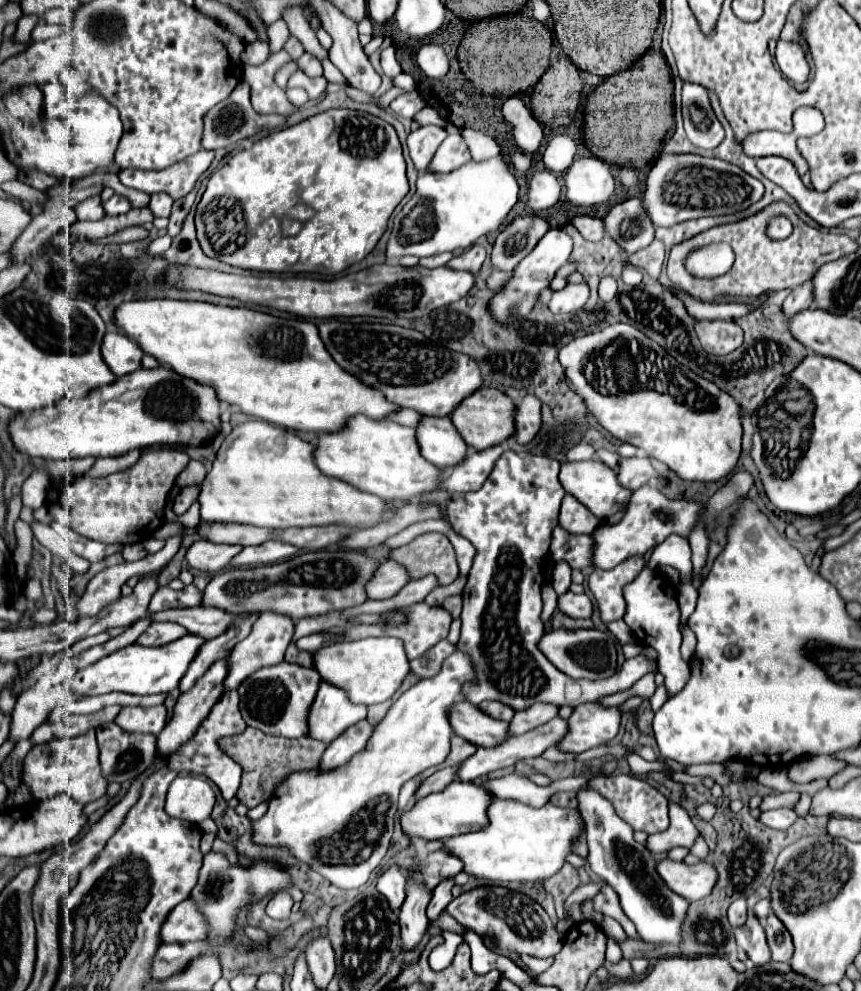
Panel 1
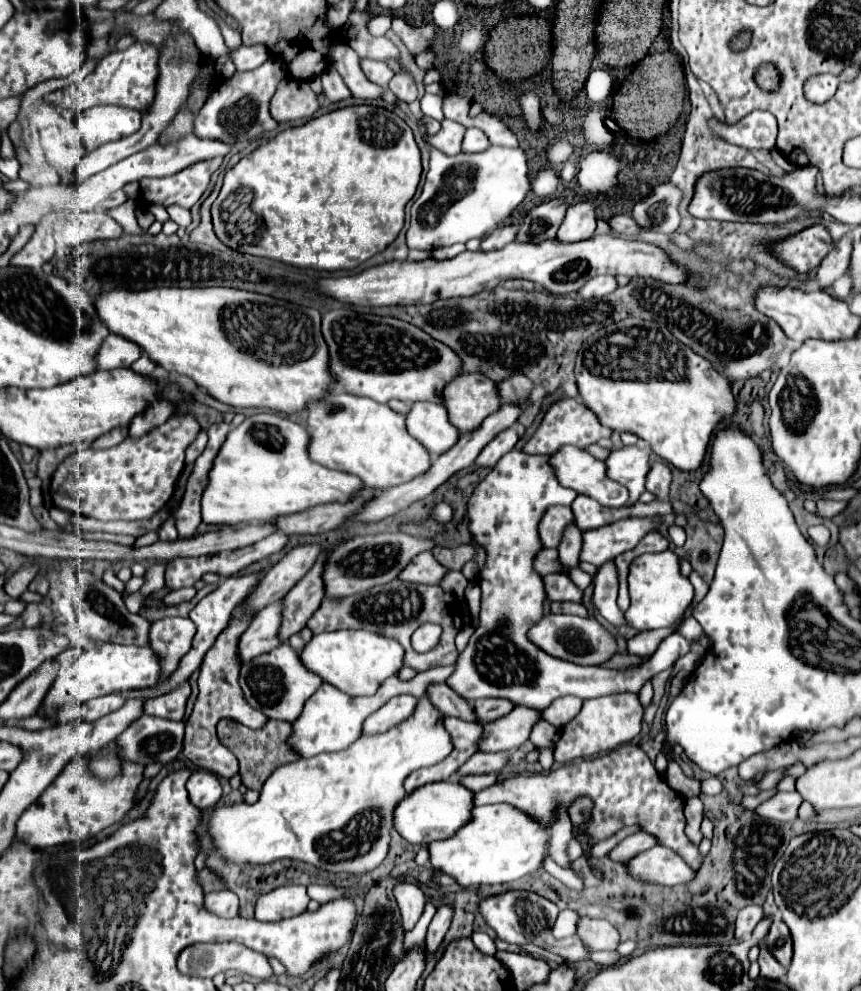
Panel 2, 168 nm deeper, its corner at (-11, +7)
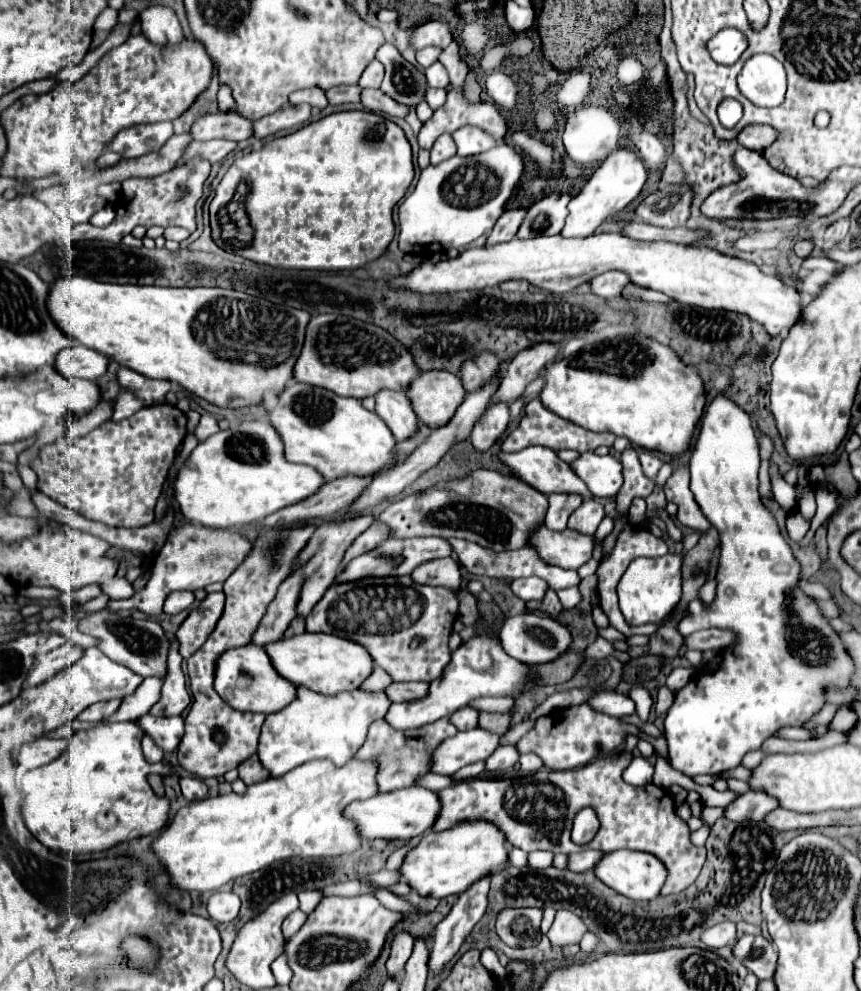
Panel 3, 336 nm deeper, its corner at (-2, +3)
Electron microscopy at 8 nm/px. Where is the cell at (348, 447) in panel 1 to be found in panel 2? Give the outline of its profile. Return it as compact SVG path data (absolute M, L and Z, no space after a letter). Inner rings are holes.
M331 388L323 400L309 404L307 414L311 432L309 456L325 468L359 476L373 490L399 486L431 468L431 454L407 432L405 416L387 404Z

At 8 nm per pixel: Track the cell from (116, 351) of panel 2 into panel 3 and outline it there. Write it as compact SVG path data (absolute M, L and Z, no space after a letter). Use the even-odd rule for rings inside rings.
M74 344L58 352L54 360L54 368L64 374L68 380L96 380L106 372L108 358L100 356L100 352L86 348L84 344Z

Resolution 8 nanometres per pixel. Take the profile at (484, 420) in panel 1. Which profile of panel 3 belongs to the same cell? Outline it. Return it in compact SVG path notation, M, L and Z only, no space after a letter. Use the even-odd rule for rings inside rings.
M426 370L418 380L410 382L406 394L422 424L440 428L454 416L466 396L466 390L456 374L446 370Z

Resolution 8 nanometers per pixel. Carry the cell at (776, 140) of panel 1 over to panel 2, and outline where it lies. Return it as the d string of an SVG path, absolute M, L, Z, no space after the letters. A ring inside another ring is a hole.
M755 110L737 124L727 124L713 116L707 124L711 124L711 132L715 132L715 136L723 136L723 140L727 140L729 144L747 150L775 148L777 120L767 111Z

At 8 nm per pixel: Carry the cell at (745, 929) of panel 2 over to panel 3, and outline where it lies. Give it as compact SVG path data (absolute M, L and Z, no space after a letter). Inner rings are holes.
M722 922L716 926L710 926L702 934L702 942L708 950L716 950L722 946L732 946L736 942L736 924L734 922Z

